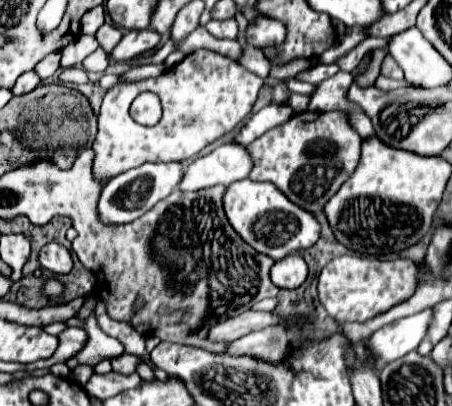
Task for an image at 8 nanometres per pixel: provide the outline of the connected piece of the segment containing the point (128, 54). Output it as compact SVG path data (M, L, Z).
M129 31L121 37L119 45L115 45L115 49L111 51L111 57L115 61L129 61L135 59L141 53L147 53L151 49L155 49L161 41L161 35L155 31Z

